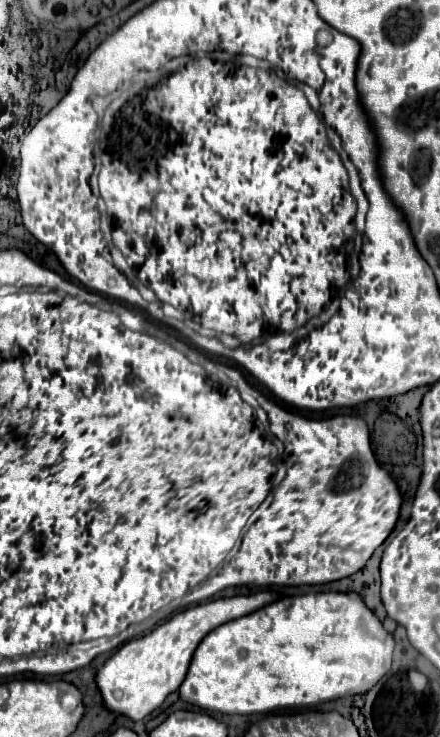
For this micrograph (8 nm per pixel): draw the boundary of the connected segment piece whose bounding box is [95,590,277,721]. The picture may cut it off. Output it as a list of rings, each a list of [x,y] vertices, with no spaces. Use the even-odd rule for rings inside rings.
[[[262,590],[261,593],[249,597],[221,597],[209,603],[201,603],[177,613],[167,623],[155,627],[151,633],[127,641],[117,653],[113,653],[103,667],[95,675],[95,683],[103,697],[103,705],[111,713],[119,713],[129,717],[131,721],[141,721],[149,713],[153,713],[169,693],[175,693],[187,675],[187,667],[191,663],[193,651],[201,643],[201,639],[213,631],[215,627],[233,621],[241,615],[249,615],[251,611],[275,601],[277,595]]]

